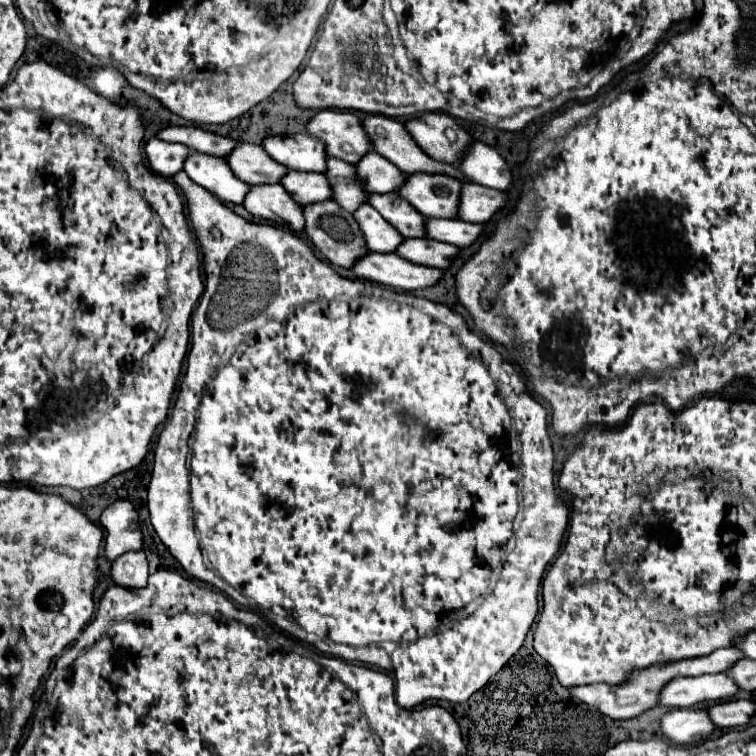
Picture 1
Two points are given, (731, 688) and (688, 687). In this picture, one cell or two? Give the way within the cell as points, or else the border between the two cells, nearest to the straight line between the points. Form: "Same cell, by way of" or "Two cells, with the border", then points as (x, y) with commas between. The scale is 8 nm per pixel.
Same cell, by way of (710, 688)

